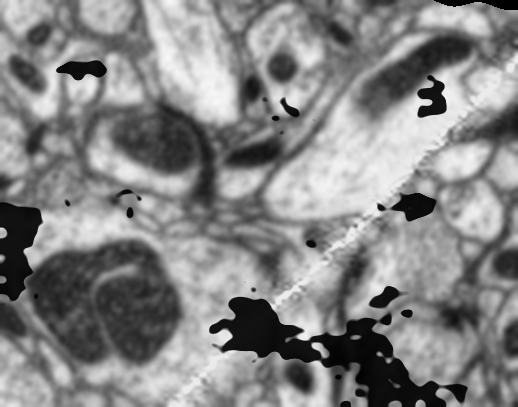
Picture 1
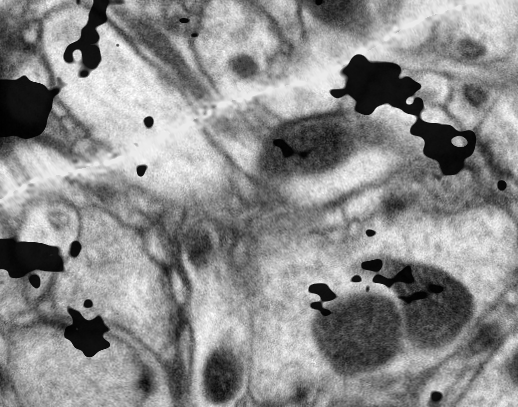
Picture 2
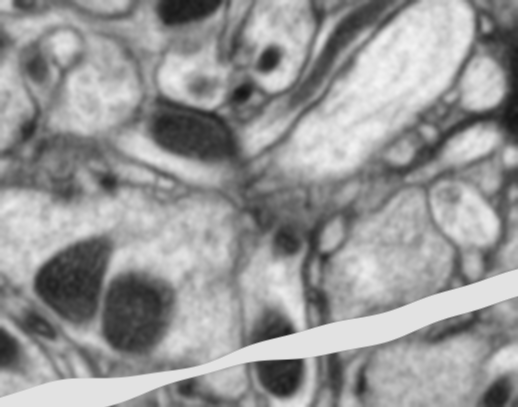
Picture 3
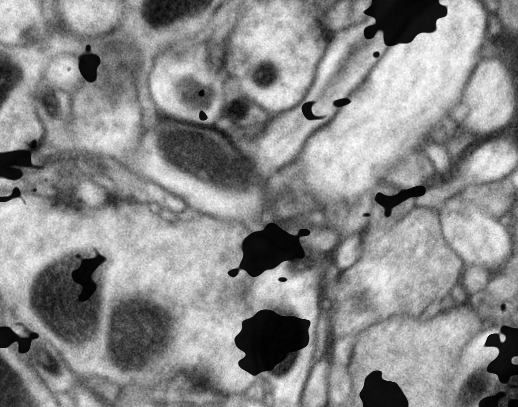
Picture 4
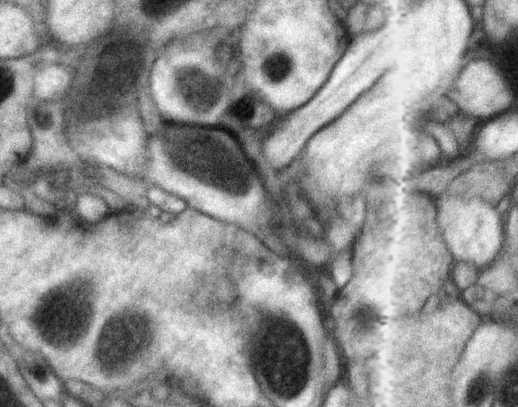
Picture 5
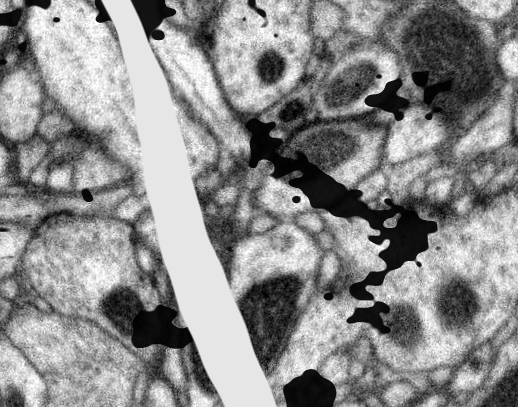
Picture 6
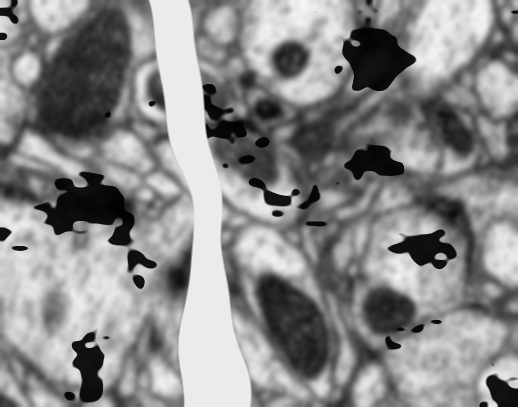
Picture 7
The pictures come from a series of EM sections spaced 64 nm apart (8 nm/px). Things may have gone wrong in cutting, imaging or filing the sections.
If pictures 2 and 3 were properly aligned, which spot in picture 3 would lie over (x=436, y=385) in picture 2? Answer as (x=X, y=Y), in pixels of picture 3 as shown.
(x=78, y=366)

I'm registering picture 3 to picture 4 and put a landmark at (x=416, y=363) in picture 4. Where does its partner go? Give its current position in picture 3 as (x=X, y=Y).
(x=431, y=384)

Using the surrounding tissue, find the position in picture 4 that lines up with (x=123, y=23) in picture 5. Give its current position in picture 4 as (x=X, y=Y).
(x=124, y=24)

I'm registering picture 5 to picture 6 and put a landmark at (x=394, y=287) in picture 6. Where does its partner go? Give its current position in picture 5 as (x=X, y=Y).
(x=136, y=302)

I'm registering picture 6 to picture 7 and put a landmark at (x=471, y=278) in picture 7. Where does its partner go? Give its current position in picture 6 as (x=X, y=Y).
(x=30, y=278)

